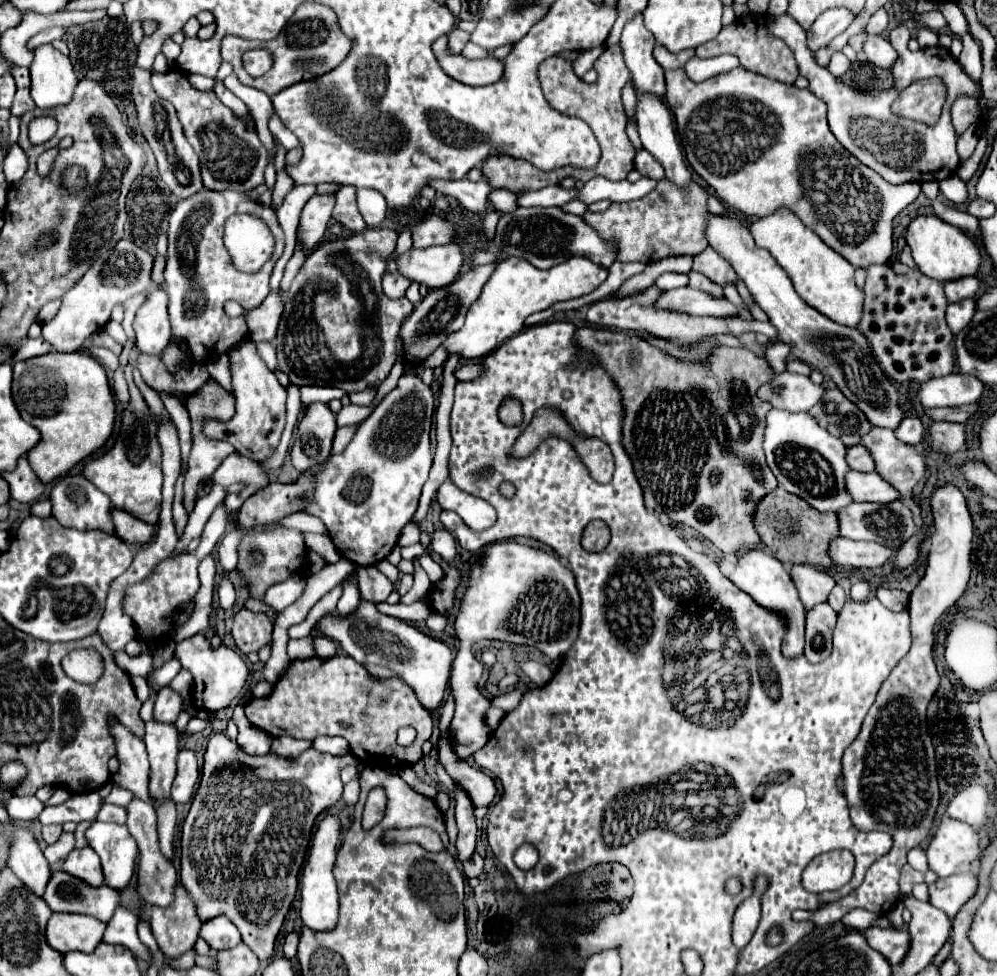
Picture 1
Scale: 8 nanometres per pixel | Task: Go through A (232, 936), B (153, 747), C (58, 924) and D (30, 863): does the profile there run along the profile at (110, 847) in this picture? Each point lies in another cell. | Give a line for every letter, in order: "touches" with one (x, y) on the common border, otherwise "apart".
A: apart
B: apart
C: apart
D: apart

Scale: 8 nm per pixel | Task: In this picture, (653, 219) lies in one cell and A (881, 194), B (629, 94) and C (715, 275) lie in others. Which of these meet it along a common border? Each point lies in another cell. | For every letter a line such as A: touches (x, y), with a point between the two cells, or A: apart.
A: touches (704, 183)
B: apart
C: touches (700, 251)

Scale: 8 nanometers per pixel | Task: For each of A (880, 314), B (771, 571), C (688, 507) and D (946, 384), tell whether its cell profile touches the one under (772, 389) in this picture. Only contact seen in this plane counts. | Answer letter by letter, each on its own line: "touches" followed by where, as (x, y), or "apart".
A: apart
B: apart
C: touches (763, 398)
D: apart

